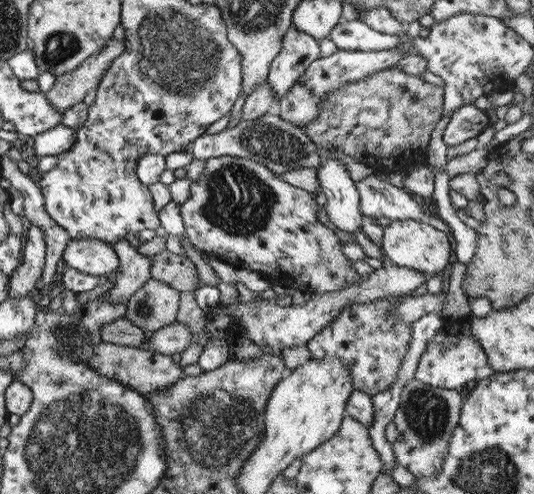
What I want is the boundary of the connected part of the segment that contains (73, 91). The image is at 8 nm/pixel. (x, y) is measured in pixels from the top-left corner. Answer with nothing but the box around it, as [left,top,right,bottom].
[45,37,124,113]

